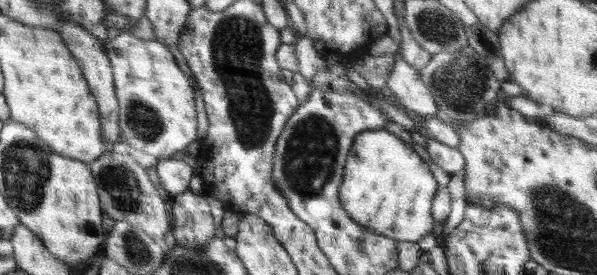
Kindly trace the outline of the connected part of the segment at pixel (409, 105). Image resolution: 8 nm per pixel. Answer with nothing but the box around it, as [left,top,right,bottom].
[386,54,437,119]

